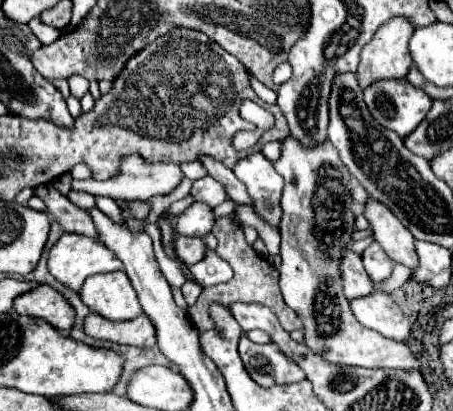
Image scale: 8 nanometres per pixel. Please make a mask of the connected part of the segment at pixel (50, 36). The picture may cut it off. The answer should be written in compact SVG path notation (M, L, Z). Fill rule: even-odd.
M33 18L33 22L29 22L29 28L31 28L31 32L37 36L37 40L39 40L41 44L51 44L51 42L55 42L55 40L61 36L59 30L41 24L39 18Z

